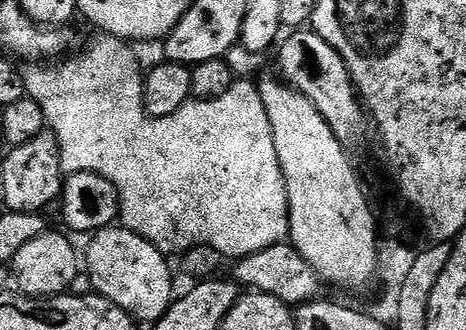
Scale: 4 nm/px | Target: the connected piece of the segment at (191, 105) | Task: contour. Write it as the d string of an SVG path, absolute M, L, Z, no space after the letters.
M112 37L97 38L101 39L95 40L94 43L86 49L86 51L79 52L78 55L74 57L74 59L66 58L64 60L66 63L63 64L62 67L45 67L49 65L42 65L40 62L33 61L28 64L30 67L22 66L20 68L21 80L25 83L26 96L28 96L30 99L34 99L43 109L48 130L52 131L53 135L59 141L59 153L61 154L62 172L64 172L65 175L74 175L80 171L90 171L96 175L107 177L107 181L111 181L111 185L115 185L115 189L117 190L117 210L119 212L120 226L126 227L128 231L134 231L136 235L143 237L147 241L151 241L151 245L155 245L158 249L160 249L160 251L165 252L166 256L169 257L173 257L173 254L175 254L176 251L178 251L178 253L184 253L191 250L193 247L209 246L211 249L218 250L226 260L236 261L242 259L243 257L247 257L248 255L259 253L263 249L267 249L276 243L286 242L289 233L289 198L287 197L287 189L285 188L285 178L281 172L279 157L274 151L271 150L271 136L269 134L269 122L267 121L267 109L263 109L263 105L261 104L261 94L255 90L254 84L252 82L249 84L241 83L241 81L234 81L231 85L231 89L227 89L227 93L223 93L223 97L219 97L218 99L198 99L196 101L190 101L184 103L184 105L181 106L180 109L178 109L177 112L174 113L174 115L171 117L159 117L158 119L152 119L152 117L150 117L145 111L145 75L143 74L143 67L141 71L140 65L137 64L137 55L132 51L134 48L123 39L115 39Z

